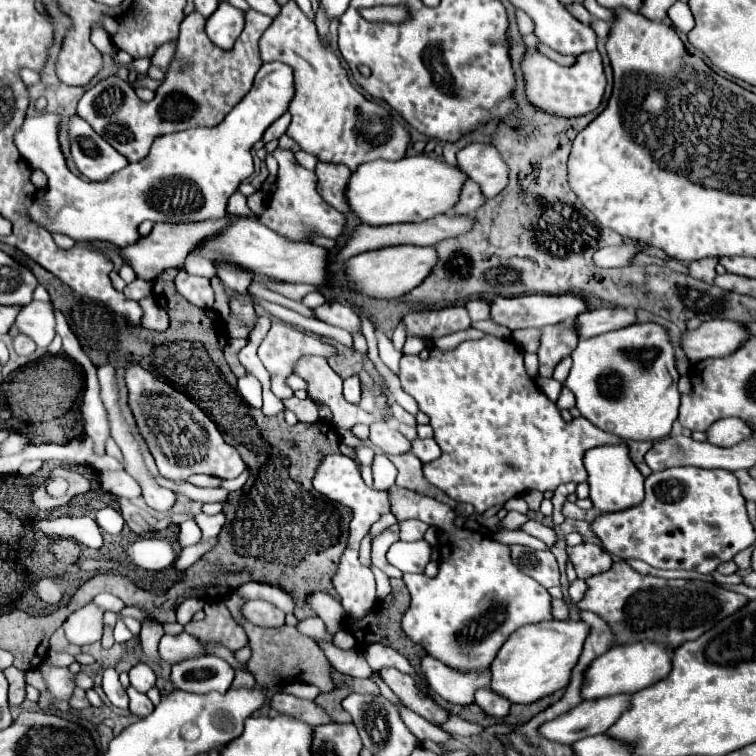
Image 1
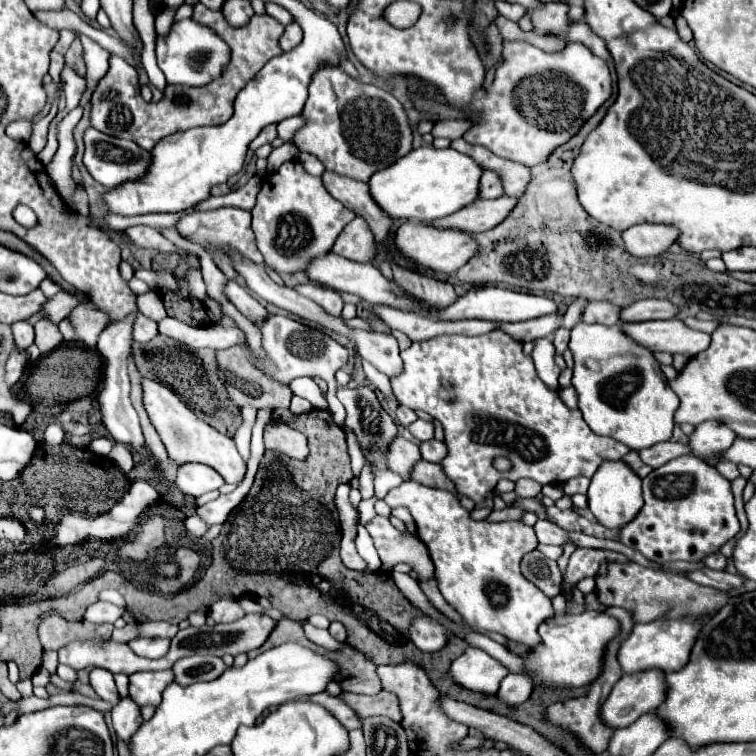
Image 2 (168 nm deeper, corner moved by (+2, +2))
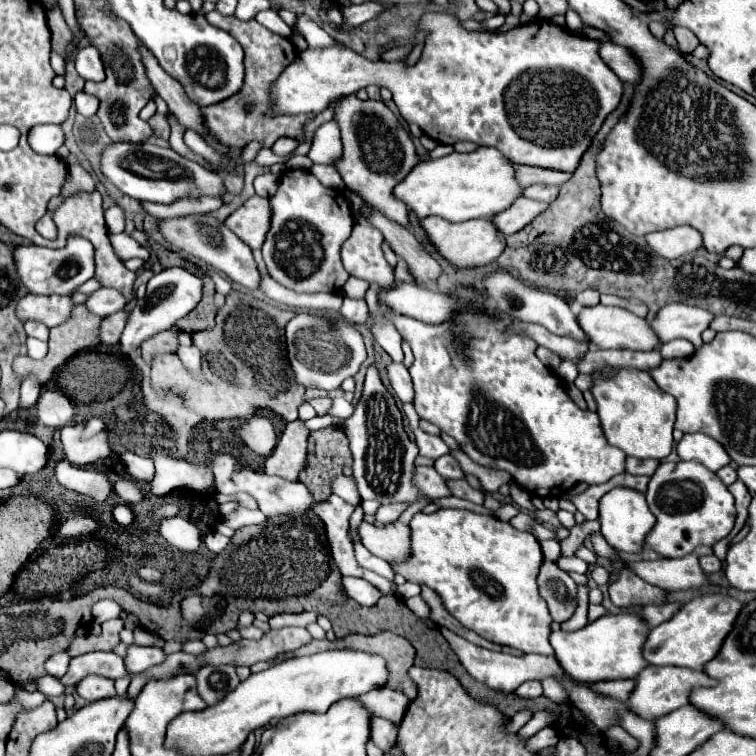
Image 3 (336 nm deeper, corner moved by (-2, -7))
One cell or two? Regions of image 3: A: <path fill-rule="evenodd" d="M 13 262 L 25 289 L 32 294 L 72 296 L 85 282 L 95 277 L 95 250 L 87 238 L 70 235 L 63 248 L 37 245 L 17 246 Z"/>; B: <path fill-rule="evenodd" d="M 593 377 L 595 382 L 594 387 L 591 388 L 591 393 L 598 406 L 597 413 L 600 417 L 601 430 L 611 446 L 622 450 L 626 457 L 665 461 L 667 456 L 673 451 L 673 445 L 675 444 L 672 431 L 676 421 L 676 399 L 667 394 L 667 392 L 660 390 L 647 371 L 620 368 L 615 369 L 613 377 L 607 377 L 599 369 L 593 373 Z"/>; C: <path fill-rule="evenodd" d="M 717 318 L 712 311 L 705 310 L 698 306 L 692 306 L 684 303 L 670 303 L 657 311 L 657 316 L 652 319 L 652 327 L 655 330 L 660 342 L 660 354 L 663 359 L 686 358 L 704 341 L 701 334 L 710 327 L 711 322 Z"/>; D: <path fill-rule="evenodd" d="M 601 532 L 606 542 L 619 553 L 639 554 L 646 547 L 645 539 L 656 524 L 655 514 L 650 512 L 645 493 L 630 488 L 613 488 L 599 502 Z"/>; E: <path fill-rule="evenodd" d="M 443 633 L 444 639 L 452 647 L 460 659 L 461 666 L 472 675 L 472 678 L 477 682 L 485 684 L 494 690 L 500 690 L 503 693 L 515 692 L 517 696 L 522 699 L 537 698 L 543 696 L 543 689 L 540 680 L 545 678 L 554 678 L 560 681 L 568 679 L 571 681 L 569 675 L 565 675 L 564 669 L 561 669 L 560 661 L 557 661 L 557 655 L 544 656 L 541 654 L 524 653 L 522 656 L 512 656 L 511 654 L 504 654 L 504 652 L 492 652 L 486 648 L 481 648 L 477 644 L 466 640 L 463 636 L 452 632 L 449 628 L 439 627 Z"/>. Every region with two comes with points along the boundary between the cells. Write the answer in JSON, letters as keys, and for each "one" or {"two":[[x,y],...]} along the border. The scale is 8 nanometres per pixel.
{"A":"one","B":"one","C":{"two":[[661,345],[671,339],[684,338],[695,349]]},"D":"one","E":{"two":[[539,680],[529,679],[524,681],[515,691]]}}

